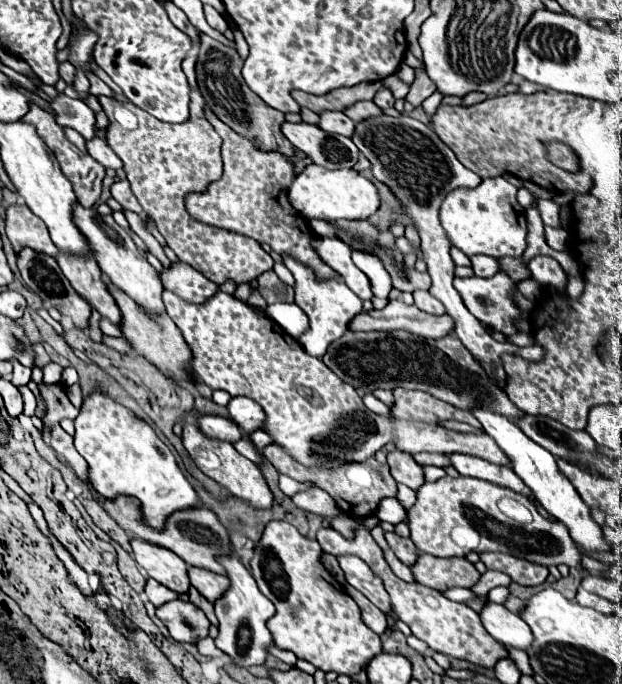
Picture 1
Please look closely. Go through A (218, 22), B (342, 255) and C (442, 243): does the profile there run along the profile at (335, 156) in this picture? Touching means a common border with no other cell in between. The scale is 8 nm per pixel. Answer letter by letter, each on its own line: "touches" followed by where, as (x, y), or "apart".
A: apart
B: apart
C: touches (355, 145)

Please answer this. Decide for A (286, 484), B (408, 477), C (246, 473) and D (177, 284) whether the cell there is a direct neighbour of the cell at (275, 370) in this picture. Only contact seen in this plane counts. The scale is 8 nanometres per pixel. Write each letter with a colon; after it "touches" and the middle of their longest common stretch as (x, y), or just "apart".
A: apart
B: touches (404, 450)
C: apart
D: touches (187, 300)

